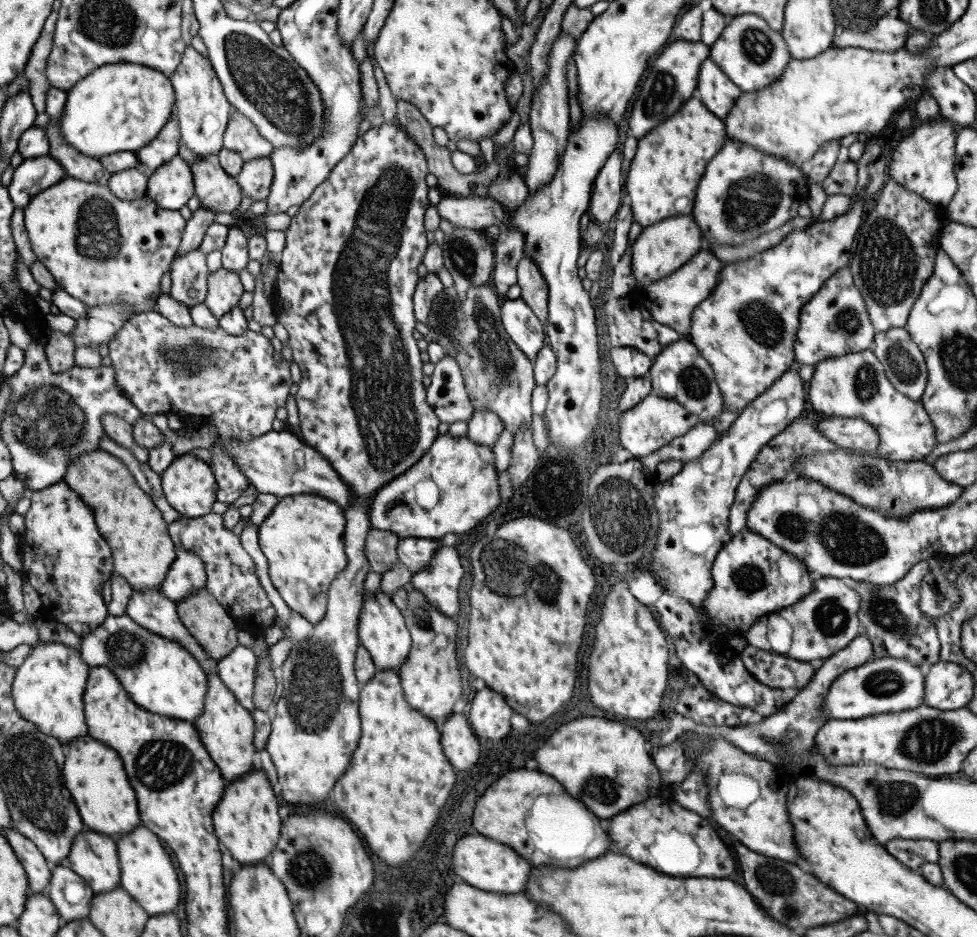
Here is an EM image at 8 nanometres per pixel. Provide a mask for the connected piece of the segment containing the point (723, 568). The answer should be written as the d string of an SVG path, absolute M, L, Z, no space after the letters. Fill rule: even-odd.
M747 528L730 535L714 556L710 568L713 586L702 600L702 610L710 622L745 634L759 617L772 614L813 590L814 576L790 553Z

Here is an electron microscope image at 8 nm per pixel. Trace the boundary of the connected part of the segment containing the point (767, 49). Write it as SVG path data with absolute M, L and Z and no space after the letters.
M741 14L725 25L719 38L709 47L708 58L714 62L737 88L745 92L762 89L782 73L790 54L780 35L759 16Z

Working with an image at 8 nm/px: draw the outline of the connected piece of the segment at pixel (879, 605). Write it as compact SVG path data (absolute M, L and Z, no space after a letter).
M926 561L914 564L897 582L892 585L873 585L870 582L845 580L859 595L858 622L860 633L872 644L871 659L893 657L907 659L922 669L939 661L940 642L934 621L919 610L919 583L931 570Z

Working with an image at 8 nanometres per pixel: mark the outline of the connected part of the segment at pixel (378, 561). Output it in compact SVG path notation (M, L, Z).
M369 529L364 538L363 554L370 570L382 575L396 566L398 536L389 531Z

